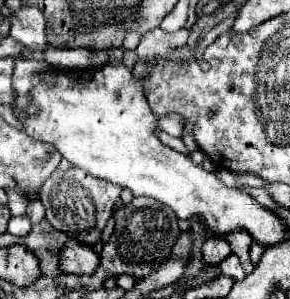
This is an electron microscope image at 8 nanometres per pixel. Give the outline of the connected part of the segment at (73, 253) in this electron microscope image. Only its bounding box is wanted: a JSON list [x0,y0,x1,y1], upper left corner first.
[59,239,99,275]

